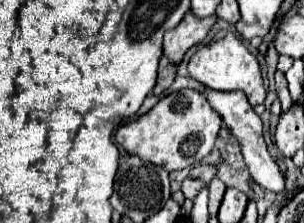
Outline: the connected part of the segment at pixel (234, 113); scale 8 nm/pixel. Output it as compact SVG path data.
M205 88L205 96L209 98L211 108L221 114L221 118L229 126L231 134L239 140L241 152L243 152L243 158L245 158L245 164L249 168L251 178L261 188L267 188L267 190L271 190L275 194L281 194L285 190L285 178L283 178L277 162L267 152L267 146L265 146L265 140L263 140L263 130L261 130L261 118L253 112L253 108L247 102L245 94L239 94L239 90L235 90L235 92L217 92L217 90L207 90Z

